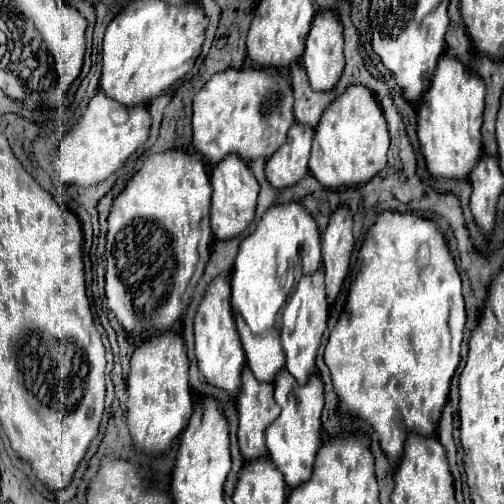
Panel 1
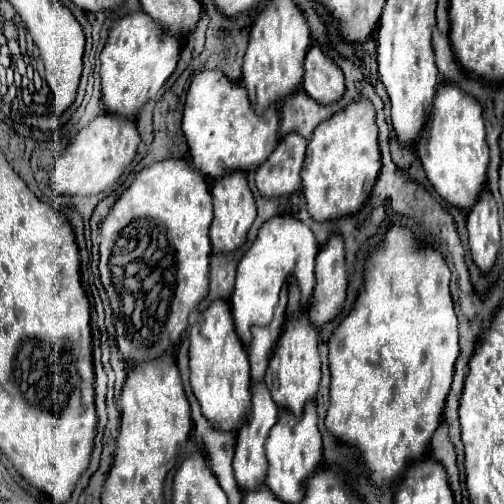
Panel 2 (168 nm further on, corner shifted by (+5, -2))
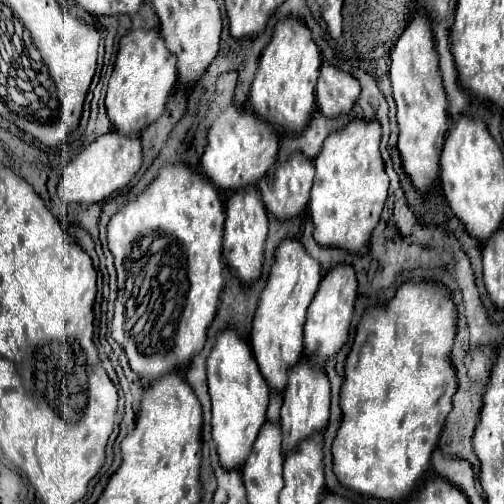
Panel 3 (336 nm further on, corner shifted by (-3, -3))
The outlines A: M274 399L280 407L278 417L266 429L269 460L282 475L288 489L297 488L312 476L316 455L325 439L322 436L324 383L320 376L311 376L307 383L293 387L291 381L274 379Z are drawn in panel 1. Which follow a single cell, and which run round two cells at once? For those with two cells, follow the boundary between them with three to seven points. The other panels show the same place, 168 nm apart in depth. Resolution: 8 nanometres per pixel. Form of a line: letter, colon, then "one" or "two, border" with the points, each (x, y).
A: one

